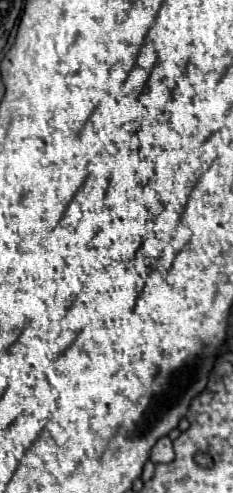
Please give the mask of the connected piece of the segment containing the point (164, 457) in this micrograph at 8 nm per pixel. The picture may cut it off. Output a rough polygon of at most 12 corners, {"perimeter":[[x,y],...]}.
{"perimeter":[[160,438],[150,454],[154,464],[174,460],[172,440]]}

